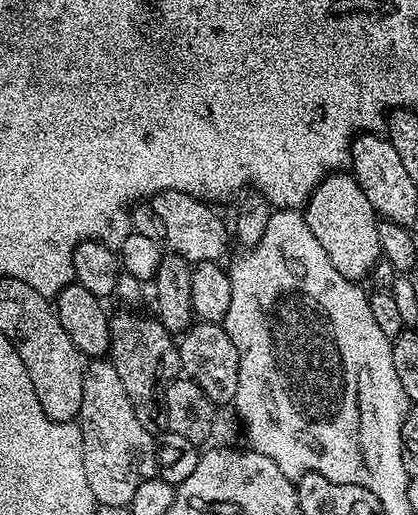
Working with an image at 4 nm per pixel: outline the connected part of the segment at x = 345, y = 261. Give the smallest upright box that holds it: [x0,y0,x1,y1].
[303,172,383,280]

